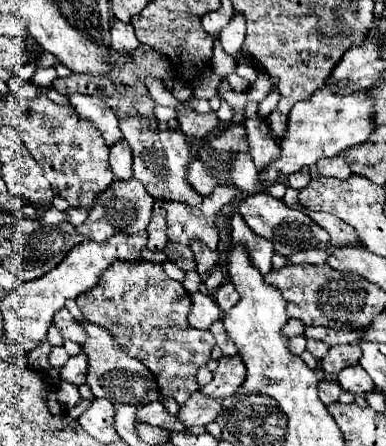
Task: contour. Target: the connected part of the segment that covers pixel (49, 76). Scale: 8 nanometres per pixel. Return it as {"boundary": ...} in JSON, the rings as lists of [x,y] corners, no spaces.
{"boundary":[[[54,67],[37,71],[33,78],[32,83],[39,88],[49,88],[52,86],[53,81],[57,78],[57,73]]]}

